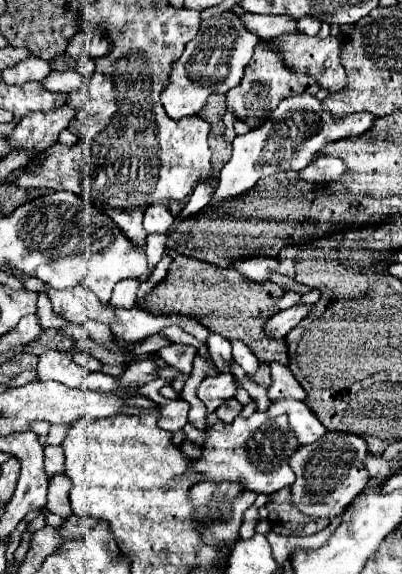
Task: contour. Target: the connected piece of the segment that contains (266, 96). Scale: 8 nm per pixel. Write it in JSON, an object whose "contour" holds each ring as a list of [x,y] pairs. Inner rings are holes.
{"contour":[[[259,42],[259,46],[255,48],[255,54],[251,58],[251,62],[245,68],[245,76],[241,80],[239,86],[231,88],[225,98],[227,98],[227,110],[241,122],[245,122],[251,130],[255,130],[255,126],[261,126],[271,112],[279,106],[279,102],[283,98],[289,98],[291,94],[313,94],[317,92],[319,86],[315,82],[311,82],[309,76],[301,76],[301,74],[293,74],[287,70],[287,66],[281,62],[279,54],[275,50],[269,48],[267,42]]]}

